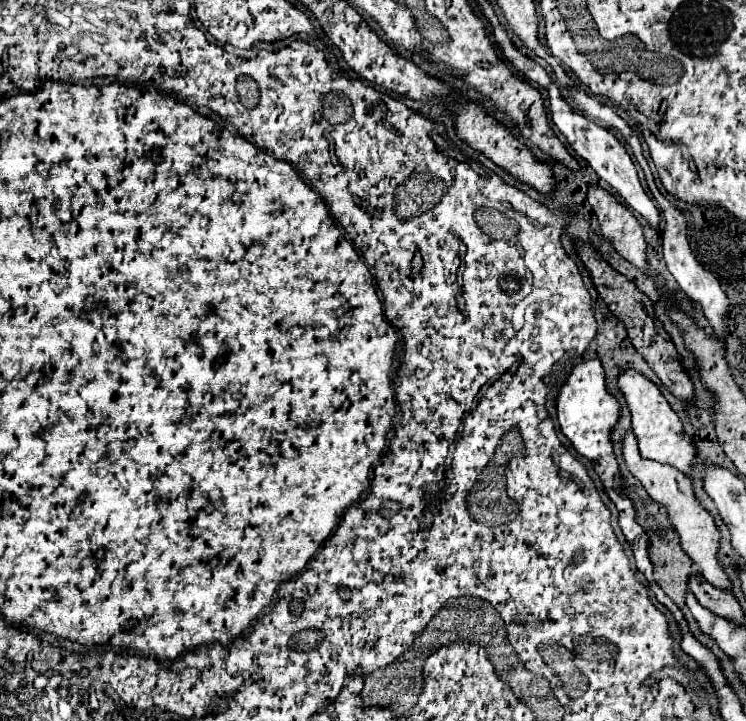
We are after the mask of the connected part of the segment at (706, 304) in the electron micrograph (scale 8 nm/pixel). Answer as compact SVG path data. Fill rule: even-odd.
M637 135L631 136L627 143L633 153L633 156L637 160L639 164L641 164L641 168L643 168L643 172L645 172L645 178L647 178L647 184L649 184L649 190L651 190L651 194L653 194L653 198L657 200L657 206L659 206L659 210L663 212L663 218L665 218L665 230L663 230L663 236L661 236L661 240L663 240L663 256L665 256L665 262L667 262L667 268L671 270L671 274L675 276L675 280L679 282L679 286L681 286L681 290L693 300L693 302L699 302L701 306L703 306L703 312L705 312L705 316L707 316L707 320L711 322L711 326L713 326L713 334L717 334L719 338L723 338L725 336L725 314L727 314L727 296L725 296L725 292L723 292L723 288L719 286L719 280L713 276L713 274L709 274L699 262L697 262L697 258L695 258L695 254L691 252L691 246L689 246L689 240L687 240L687 222L685 222L685 216L681 214L681 210L677 208L677 206L673 206L661 192L659 192L659 188L657 188L657 184L655 184L655 180L653 180L653 174L651 174L651 168L649 168L649 164L647 164L647 160L645 160L645 156L643 156L643 150L641 146L641 142L639 141Z

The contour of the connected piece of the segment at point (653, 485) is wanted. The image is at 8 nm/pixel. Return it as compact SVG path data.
M631 430L627 434L623 434L621 450L623 450L623 460L627 464L627 470L643 484L643 488L649 492L649 496L653 500L657 500L659 504L663 504L669 510L671 522L673 522L677 534L681 536L681 548L699 566L703 578L707 578L707 582L711 582L713 586L719 586L719 588L727 590L729 588L729 578L727 578L727 574L723 572L723 568L717 562L717 548L719 548L721 534L719 534L711 514L695 500L691 480L681 470L677 470L677 468L673 468L669 464L661 464L661 462L655 462L655 460L641 458L637 438L635 438L635 434Z

